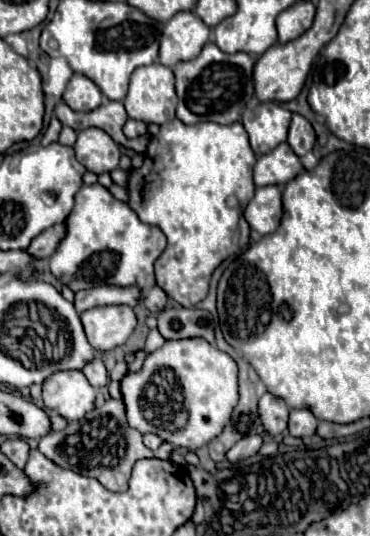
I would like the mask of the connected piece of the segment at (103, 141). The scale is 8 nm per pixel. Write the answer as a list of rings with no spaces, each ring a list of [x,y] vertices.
[[[97,127],[81,131],[77,135],[77,143],[73,149],[77,161],[95,175],[111,173],[113,169],[119,167],[119,159],[121,159],[119,145],[105,131]]]

